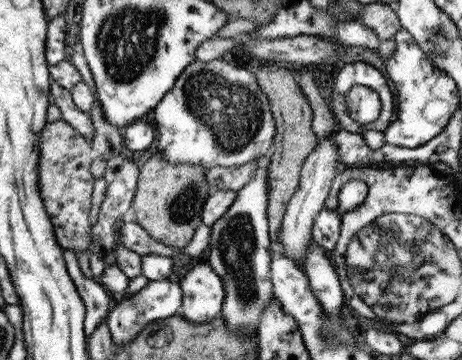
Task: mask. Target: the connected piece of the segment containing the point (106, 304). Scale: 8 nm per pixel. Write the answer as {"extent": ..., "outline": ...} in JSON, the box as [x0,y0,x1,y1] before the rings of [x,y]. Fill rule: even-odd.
{"extent":[63,248,114,336],"outline":[[[63,248],[64,258],[67,264],[68,274],[72,277],[78,295],[82,298],[85,306],[85,321],[83,331],[90,336],[100,321],[109,313],[113,305],[114,296],[110,294],[103,285],[92,279],[84,277],[78,266],[77,255]]]}

